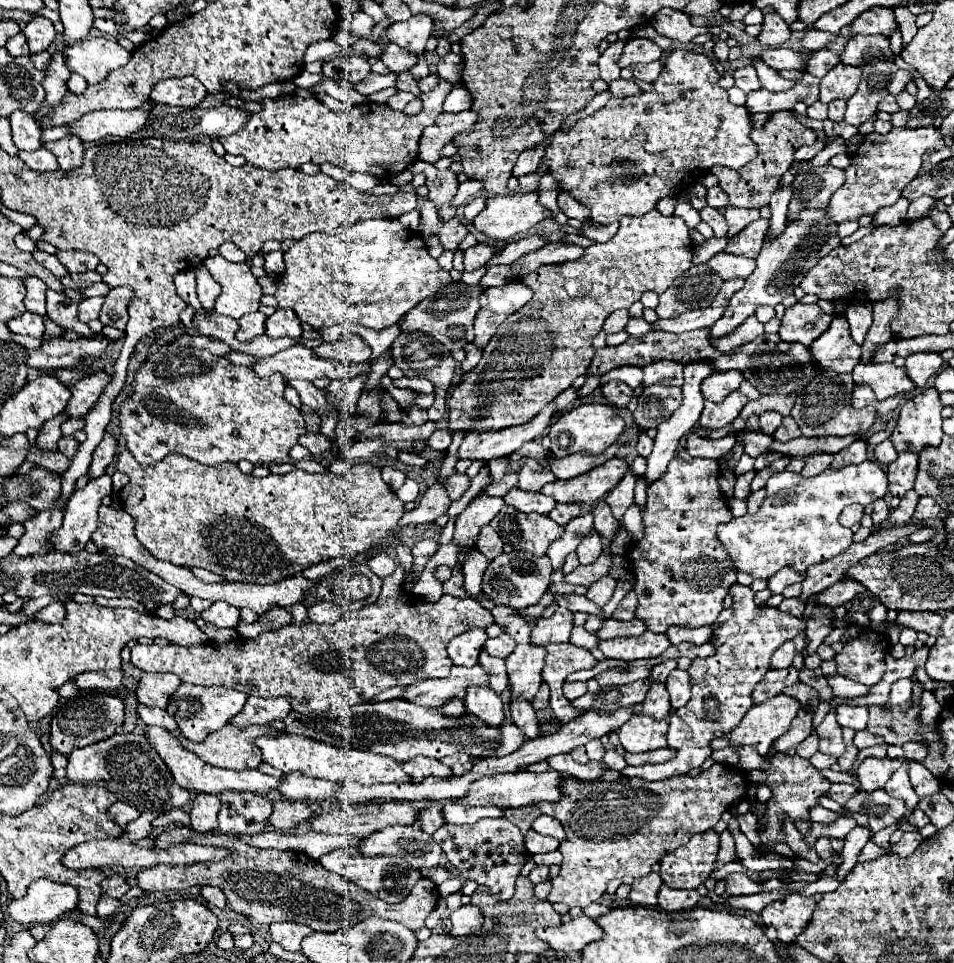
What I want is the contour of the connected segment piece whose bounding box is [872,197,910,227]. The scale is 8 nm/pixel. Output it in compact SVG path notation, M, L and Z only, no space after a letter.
M900 197L894 205L882 207L882 211L878 211L878 215L874 215L872 225L878 227L878 225L898 225L898 223L904 223L906 221L908 205L910 205L910 201Z

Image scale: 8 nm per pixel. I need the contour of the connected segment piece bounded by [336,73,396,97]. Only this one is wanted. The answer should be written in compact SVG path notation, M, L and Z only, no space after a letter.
M370 73L362 83L350 83L348 79L340 79L336 81L338 85L348 85L352 89L356 89L360 95L372 95L380 89L386 89L386 87L394 87L396 85L396 75L394 73L388 73L388 75L378 75L378 73Z

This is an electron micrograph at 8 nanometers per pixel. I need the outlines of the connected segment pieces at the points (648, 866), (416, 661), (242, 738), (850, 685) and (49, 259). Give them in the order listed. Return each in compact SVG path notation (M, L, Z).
M714 763L700 775L682 775L668 781L644 781L634 777L620 777L616 781L566 779L566 783L562 783L562 791L566 791L566 795L562 795L558 803L536 803L542 813L558 819L566 831L566 841L562 841L558 849L564 855L564 861L560 873L552 879L552 891L546 899L568 907L586 907L604 895L610 879L624 875L642 877L650 873L654 863L680 845L686 845L690 835L712 829L736 799L746 797L746 789L748 781L744 775L734 773L734 767L724 767L722 763Z
M396 567L396 571L384 579L380 597L364 605L360 611L348 611L334 625L318 625L306 621L302 625L282 627L274 633L262 633L258 639L234 639L230 643L204 643L198 647L182 647L182 645L136 645L132 649L132 663L150 673L174 673L184 683L194 685L224 685L230 689L238 689L246 695L256 695L264 699L272 697L290 697L290 705L296 713L314 713L328 711L338 707L352 707L364 703L378 695L380 691L396 685L412 685L420 679L438 679L450 675L450 659L448 659L448 643L452 637L466 633L468 629L486 629L494 623L490 611L486 611L474 599L458 599L450 595L442 595L440 601L428 603L418 595L406 593L402 587L404 569Z
M226 725L222 727L222 731L208 735L200 745L186 741L186 737L182 737L180 733L176 733L176 737L188 751L198 755L208 765L242 771L256 769L262 763L262 753L258 751L258 747L254 747L254 739L268 733L272 733L272 729L266 725L252 725L246 729Z
M834 673L834 675L824 675L824 677L826 677L826 681L828 681L828 685L832 687L832 691L834 691L836 697L854 699L854 697L864 695L864 693L868 691L866 685L856 683L856 681L852 681L852 679L846 679L846 677L838 675L838 673Z
M40 249L32 251L32 255L34 255L34 259L36 259L38 263L42 263L42 265L44 265L48 271L52 271L56 277L64 277L64 275L68 275L66 267L58 261L58 257L56 257L56 255L44 253L44 251L40 251Z

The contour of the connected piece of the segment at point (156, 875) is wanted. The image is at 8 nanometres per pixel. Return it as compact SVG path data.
M178 825L174 829L162 831L154 837L154 847L165 850L171 845L191 842L198 845L222 845L232 849L234 855L214 863L192 863L190 867L170 867L156 865L144 869L136 875L138 887L144 891L168 891L168 889L190 889L196 885L216 885L228 897L228 907L240 915L246 915L258 923L276 923L276 921L294 921L306 923L314 931L338 931L342 927L352 927L372 915L398 921L406 925L410 931L418 931L424 927L426 917L436 909L438 903L438 887L430 879L420 879L410 895L402 903L386 903L370 891L360 889L338 873L326 871L318 861L306 857L304 853L294 851L276 851L276 849L256 849L248 843L232 836L216 833L196 833L190 827Z

